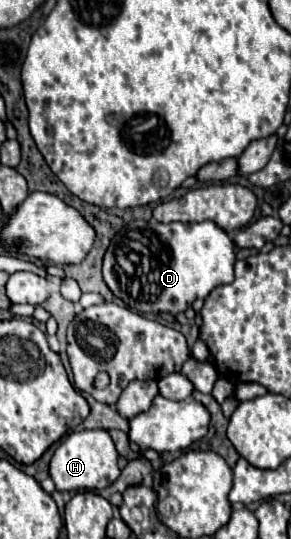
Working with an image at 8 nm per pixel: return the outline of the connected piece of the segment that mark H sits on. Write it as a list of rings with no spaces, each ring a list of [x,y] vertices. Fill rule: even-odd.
[[[74,431],[66,435],[50,461],[50,477],[60,491],[92,491],[112,485],[120,475],[118,451],[108,431]]]

